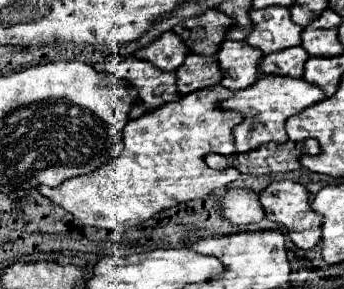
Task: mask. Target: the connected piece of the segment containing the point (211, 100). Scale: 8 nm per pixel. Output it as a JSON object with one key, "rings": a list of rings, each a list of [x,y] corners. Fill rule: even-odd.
{"rings":[[[217,84],[213,88],[185,94],[173,104],[163,104],[153,112],[129,120],[125,126],[125,148],[121,156],[115,156],[91,174],[69,178],[57,188],[39,186],[39,192],[87,226],[123,230],[141,224],[165,208],[203,198],[229,186],[241,172],[233,168],[211,170],[205,166],[203,156],[211,152],[235,152],[231,130],[243,118],[239,112],[223,112],[219,108],[219,102],[231,94],[231,90]]]}

